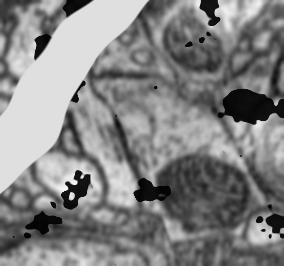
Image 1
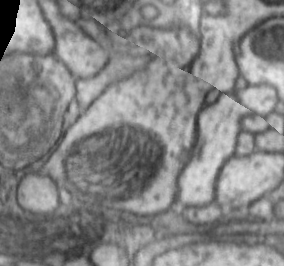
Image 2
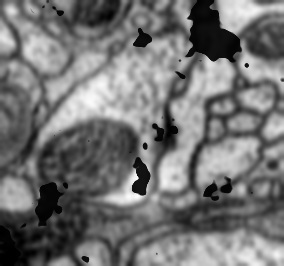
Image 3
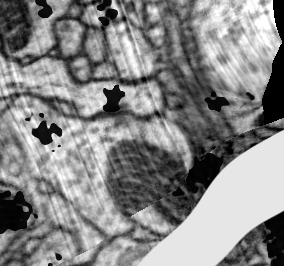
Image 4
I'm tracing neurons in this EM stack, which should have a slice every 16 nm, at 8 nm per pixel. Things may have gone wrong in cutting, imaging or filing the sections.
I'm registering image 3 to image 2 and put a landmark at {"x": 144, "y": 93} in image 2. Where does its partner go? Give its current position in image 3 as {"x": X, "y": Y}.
{"x": 111, "y": 87}

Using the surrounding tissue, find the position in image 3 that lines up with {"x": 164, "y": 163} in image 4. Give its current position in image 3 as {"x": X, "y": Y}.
{"x": 118, "y": 174}

